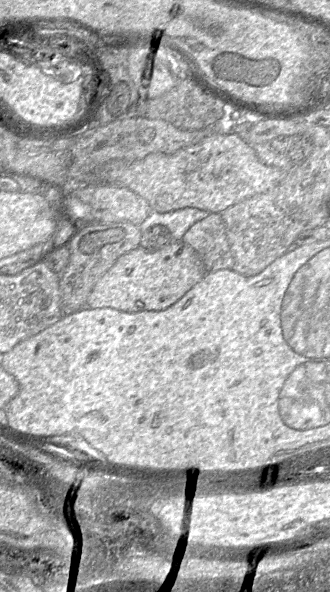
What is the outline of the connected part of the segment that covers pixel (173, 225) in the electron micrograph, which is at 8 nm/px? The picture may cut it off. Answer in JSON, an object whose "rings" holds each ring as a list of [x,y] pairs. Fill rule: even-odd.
{"rings":[[[183,208],[165,213],[152,212],[138,227],[143,232],[154,226],[163,226],[173,241],[180,241],[193,224],[209,214],[197,208]]]}

